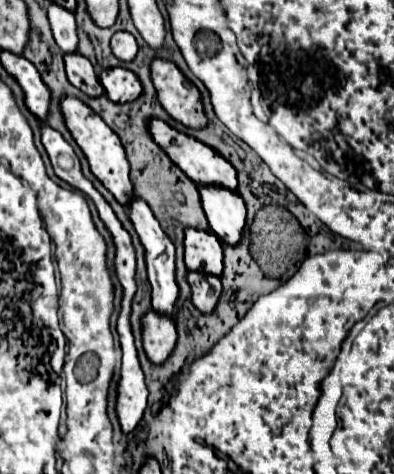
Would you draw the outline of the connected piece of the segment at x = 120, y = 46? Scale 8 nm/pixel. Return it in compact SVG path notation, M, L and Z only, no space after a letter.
M128 31L114 33L110 47L112 47L112 53L122 61L132 61L138 53L138 43L136 43L134 35Z

